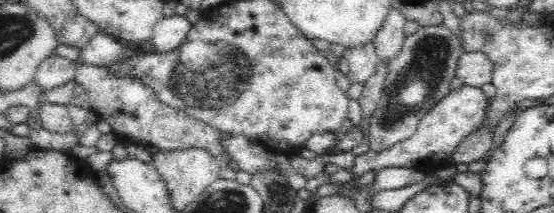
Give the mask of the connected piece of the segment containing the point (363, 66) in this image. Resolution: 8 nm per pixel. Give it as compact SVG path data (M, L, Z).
M372 43L364 46L348 47L344 51L349 73L344 84L365 83L374 73L380 62Z

